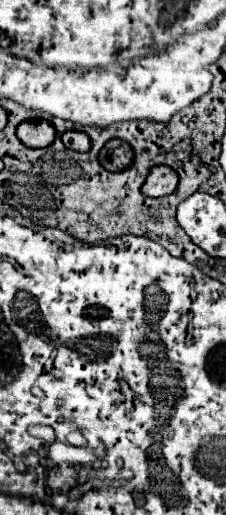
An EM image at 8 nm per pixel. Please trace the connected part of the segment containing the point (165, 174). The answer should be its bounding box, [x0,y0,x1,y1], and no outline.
[142,166,178,198]

